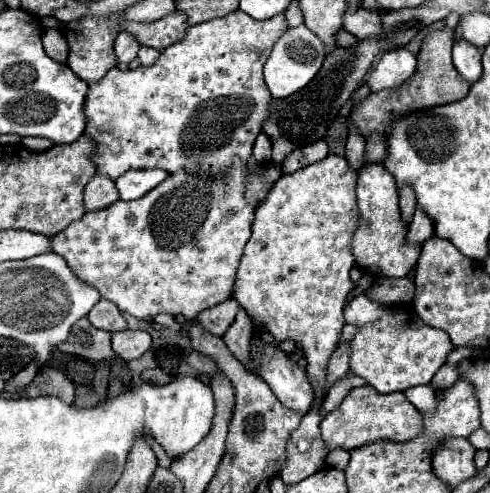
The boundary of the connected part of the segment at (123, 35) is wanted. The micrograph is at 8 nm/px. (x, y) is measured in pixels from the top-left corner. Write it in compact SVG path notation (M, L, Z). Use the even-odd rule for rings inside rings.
M119 32L117 40L115 40L115 56L119 62L123 62L123 64L133 62L137 58L139 48L141 48L141 44L129 32Z

